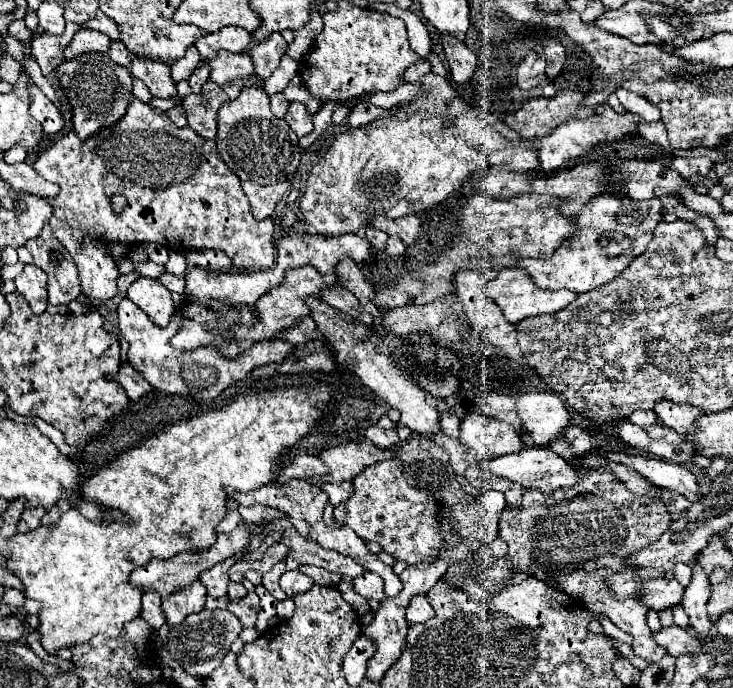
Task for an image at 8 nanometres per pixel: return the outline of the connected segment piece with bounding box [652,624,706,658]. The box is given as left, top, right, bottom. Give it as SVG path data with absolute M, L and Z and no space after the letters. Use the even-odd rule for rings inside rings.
M676 624L668 628L660 628L660 632L652 632L656 644L668 650L670 656L682 656L684 652L704 652L706 642L700 638L692 638L690 628L680 628Z

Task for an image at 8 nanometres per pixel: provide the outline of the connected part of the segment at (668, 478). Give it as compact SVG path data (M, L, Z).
M606 452L604 456L608 460L622 462L630 468L636 468L636 472L640 472L642 476L648 476L648 480L652 480L652 484L656 484L660 488L672 488L672 490L688 496L688 500L692 500L692 502L702 500L702 494L698 490L698 480L692 474L692 470L686 468L684 464L666 462L660 458L648 458L648 456L614 454L614 452Z

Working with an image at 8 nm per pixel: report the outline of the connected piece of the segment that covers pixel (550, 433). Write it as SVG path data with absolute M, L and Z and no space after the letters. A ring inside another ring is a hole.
M554 392L522 394L516 398L516 408L518 408L518 416L524 422L524 430L526 430L522 440L528 446L546 446L556 436L564 434L564 430L570 426L570 414L566 410L566 404Z

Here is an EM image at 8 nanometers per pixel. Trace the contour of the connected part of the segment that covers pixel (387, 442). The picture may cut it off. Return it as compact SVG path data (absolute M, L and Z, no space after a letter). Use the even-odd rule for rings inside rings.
M376 426L366 430L366 438L378 446L392 446L392 444L399 444L400 438L396 430L380 430Z

